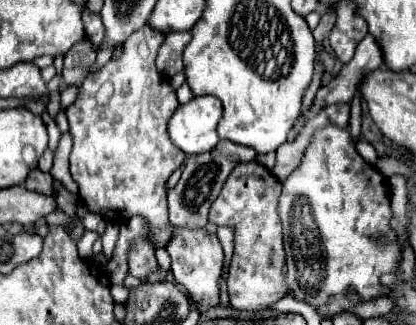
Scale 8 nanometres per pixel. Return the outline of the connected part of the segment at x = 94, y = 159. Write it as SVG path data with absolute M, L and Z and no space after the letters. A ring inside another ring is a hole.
M152 26L140 28L124 42L124 54L118 60L110 60L98 72L86 76L78 86L78 98L68 106L66 116L70 124L70 134L74 138L74 148L70 154L70 174L78 184L78 194L82 204L100 214L106 220L128 220L130 216L142 214L150 222L148 240L154 246L166 246L172 238L174 228L166 220L166 182L176 168L182 166L186 154L170 144L168 120L180 106L170 82L156 70L156 52L162 46L166 34L154 30ZM110 84L110 96L100 96L104 86Z

